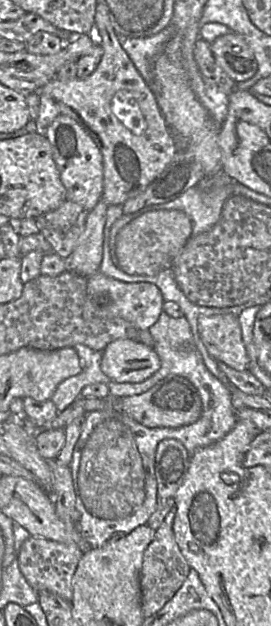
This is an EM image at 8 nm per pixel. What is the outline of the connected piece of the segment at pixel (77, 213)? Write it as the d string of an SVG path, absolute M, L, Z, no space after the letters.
M66 199L55 210L38 216L36 223L53 252L66 259L73 252L84 230L87 216L85 208Z

